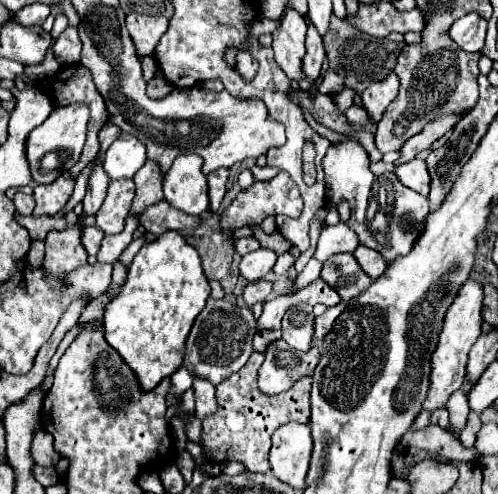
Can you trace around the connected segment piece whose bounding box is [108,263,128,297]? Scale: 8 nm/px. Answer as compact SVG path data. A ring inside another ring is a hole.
M116 263L114 265L114 275L112 275L112 285L110 285L110 295L114 297L118 291L120 291L120 287L124 285L124 281L126 281L126 273L128 273L128 269L124 267L124 265L120 265L120 263Z

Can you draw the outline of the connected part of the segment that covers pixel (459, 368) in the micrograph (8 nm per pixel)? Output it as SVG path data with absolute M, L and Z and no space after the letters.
M468 281L468 283L464 283L464 287L460 287L456 299L452 301L452 307L448 307L448 311L444 315L442 333L438 337L436 351L432 353L430 391L424 399L424 411L434 411L438 407L444 407L450 393L454 393L456 389L462 387L464 375L466 375L468 351L482 333L480 325L482 325L482 285L476 281Z

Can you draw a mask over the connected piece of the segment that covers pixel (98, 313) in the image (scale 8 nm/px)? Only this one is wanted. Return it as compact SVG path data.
M102 294L94 299L81 313L81 323L87 323L96 319L103 320L105 307L110 300L111 299L107 294Z

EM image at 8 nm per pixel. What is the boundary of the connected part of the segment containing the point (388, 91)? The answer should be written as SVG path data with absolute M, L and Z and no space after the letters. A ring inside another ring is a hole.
M390 73L384 81L374 81L370 83L364 93L362 93L362 105L366 109L366 113L370 115L372 121L380 121L386 107L396 99L398 95L398 77L396 73Z

